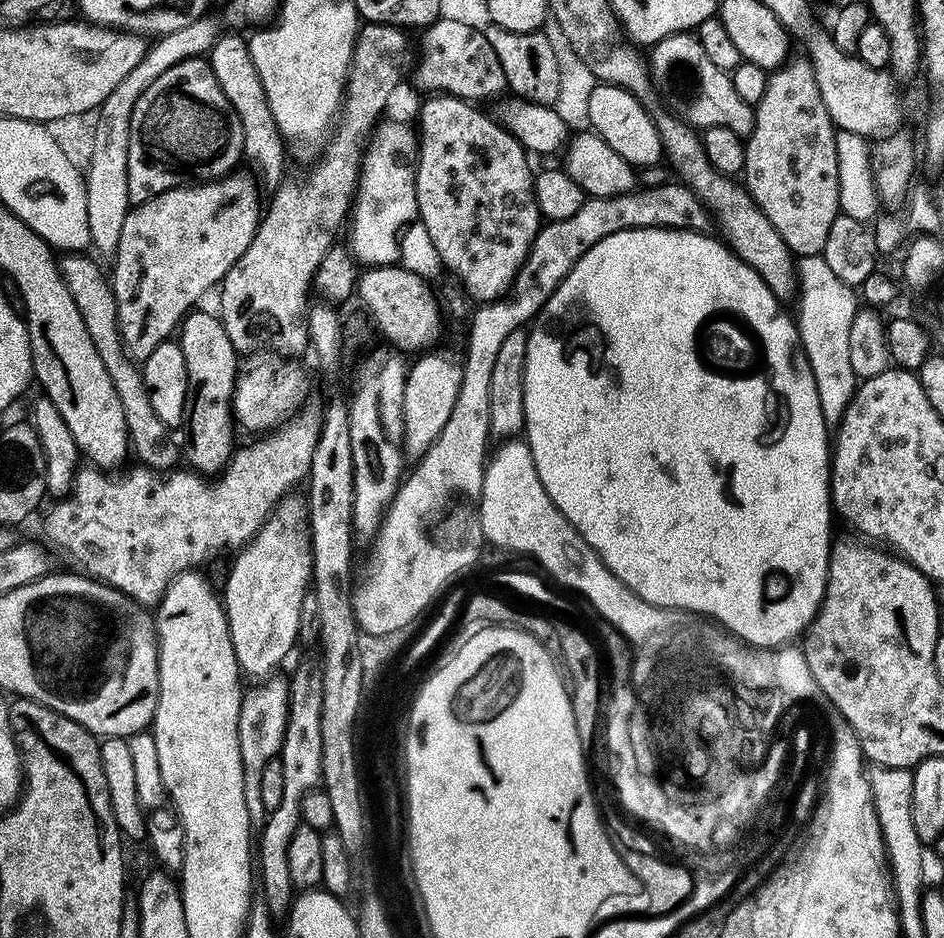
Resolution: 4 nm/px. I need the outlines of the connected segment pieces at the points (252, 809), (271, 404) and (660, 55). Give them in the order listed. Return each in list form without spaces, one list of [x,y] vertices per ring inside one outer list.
[[[280,674],[273,675],[256,684],[243,693],[240,701],[240,717],[238,718],[238,746],[242,750],[242,774],[244,775],[244,793],[246,794],[246,810],[250,814],[253,825],[263,825],[266,809],[262,806],[262,773],[271,760],[277,759],[288,725],[288,702],[290,684]]]
[[[268,358],[272,360],[260,360],[252,364],[248,369],[241,371],[236,377],[236,389],[232,395],[232,415],[235,423],[240,424],[252,434],[267,434],[280,428],[285,421],[301,411],[304,399],[308,396],[308,372],[302,365],[292,358]]]
[[[686,31],[662,38],[657,44],[651,45],[647,61],[653,85],[667,111],[685,124],[691,124],[697,130],[726,126],[726,130],[734,130],[734,134],[741,138],[746,138],[754,130],[755,107],[742,102],[738,90],[734,90],[731,75],[710,62],[706,50],[702,50],[699,35]]]

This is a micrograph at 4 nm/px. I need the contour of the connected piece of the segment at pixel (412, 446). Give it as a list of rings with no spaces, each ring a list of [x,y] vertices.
[[[428,350],[417,355],[411,361],[404,377],[404,435],[402,447],[405,457],[419,458],[430,450],[430,446],[442,434],[442,426],[450,422],[450,410],[454,410],[454,398],[458,398],[458,390],[462,382],[464,365],[448,352]]]

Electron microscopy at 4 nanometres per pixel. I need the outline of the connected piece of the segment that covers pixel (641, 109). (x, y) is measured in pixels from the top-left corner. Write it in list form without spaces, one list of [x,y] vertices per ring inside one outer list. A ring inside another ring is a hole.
[[[600,82],[590,96],[589,108],[591,131],[601,136],[610,146],[610,150],[622,154],[628,164],[642,169],[661,163],[660,135],[653,113],[638,98],[634,98],[634,94],[630,94],[625,88]]]

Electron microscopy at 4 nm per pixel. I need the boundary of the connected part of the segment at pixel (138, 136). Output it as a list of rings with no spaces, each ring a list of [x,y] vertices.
[[[193,58],[183,60],[181,64],[170,66],[166,74],[154,78],[154,82],[138,98],[138,106],[134,106],[134,114],[130,118],[130,146],[128,147],[128,198],[133,205],[145,204],[150,198],[162,194],[171,188],[191,185],[193,182],[211,182],[221,179],[233,171],[236,163],[241,163],[244,155],[244,139],[242,138],[242,122],[238,114],[232,110],[226,94],[222,94],[222,86],[218,86],[216,75],[212,72],[212,65],[207,59]]]

